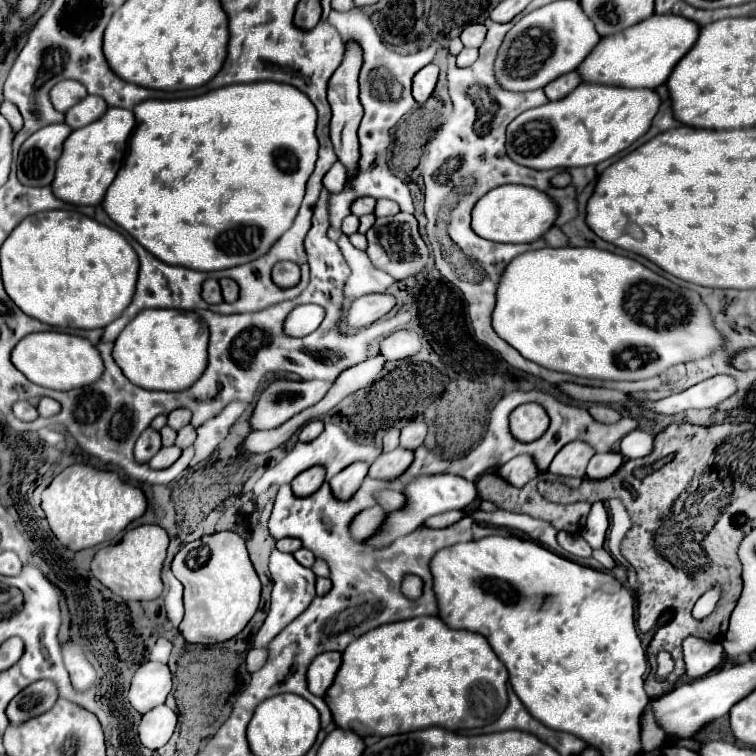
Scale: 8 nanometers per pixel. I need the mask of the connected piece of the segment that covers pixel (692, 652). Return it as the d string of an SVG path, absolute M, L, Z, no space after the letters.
M687 637L683 641L683 653L685 653L687 675L691 679L697 679L715 671L723 661L723 647L719 643L703 641L697 637Z

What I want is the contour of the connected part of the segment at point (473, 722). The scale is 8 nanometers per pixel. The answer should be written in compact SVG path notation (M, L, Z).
M413 617L381 625L357 637L343 651L343 665L325 695L333 721L341 729L351 729L361 737L397 735L425 727L445 727L449 731L475 729L493 723L507 707L509 673L493 653L487 639L479 633L449 629L439 617Z

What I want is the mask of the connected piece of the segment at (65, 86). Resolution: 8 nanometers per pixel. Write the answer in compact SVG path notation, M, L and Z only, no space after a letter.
M59 81L51 89L51 101L53 107L61 113L71 109L75 103L79 103L83 97L87 97L87 89L79 81Z

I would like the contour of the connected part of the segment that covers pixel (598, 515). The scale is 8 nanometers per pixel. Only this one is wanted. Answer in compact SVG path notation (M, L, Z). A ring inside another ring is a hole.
M601 501L593 503L591 513L589 513L589 517L587 517L587 525L585 525L585 529L583 529L583 537L585 537L585 541L587 541L593 549L603 547L605 533L607 533L607 527L609 527L607 519L609 519L609 515L607 515L605 505L603 505Z

